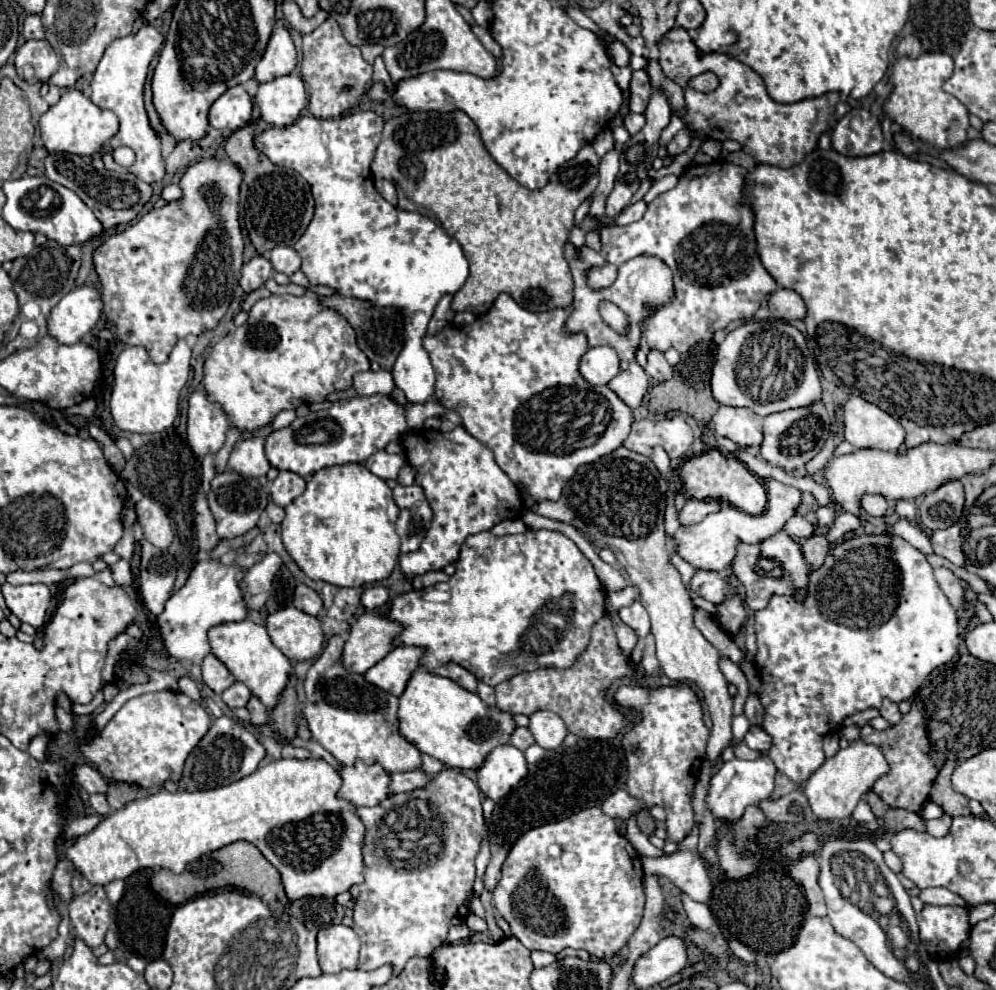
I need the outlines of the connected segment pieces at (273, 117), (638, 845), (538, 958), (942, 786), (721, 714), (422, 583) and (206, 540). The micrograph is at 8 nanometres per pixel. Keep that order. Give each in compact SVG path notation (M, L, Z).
M296 74L262 82L254 94L254 104L260 108L260 118L274 126L288 126L296 122L306 102L304 82Z
M632 814L628 820L626 820L626 840L632 844L632 848L638 852L638 854L648 854L648 856L664 856L662 850L654 848L650 842L648 842L648 836L644 832L638 830L636 826L636 814Z
M533 951L531 953L531 960L535 968L542 968L552 964L552 962L555 962L556 957L548 952Z
M948 760L942 766L942 770L938 772L938 776L934 780L934 786L930 790L930 800L934 804L938 804L944 810L944 814L948 814L948 816L968 816L970 814L968 798L954 792L952 784L950 784L950 776L952 776L956 766L958 766L956 760Z
M620 446L612 452L612 460L600 460L582 466L574 476L574 490L562 492L560 500L542 500L536 512L572 524L596 548L610 548L618 564L626 570L630 582L640 592L640 602L646 608L656 638L656 654L664 674L672 680L692 682L702 692L712 716L712 732L706 748L706 758L714 760L732 742L732 696L728 694L726 678L718 668L718 650L702 636L692 622L692 600L678 570L670 564L672 550L664 532L666 510L666 480L648 456L630 452Z
M436 570L436 572L426 572L426 574L420 574L414 578L414 588L420 590L420 588L428 588L428 586L434 586L438 582L446 582L448 576L442 572L442 570Z
M198 494L196 504L194 504L194 526L196 526L196 538L198 538L200 550L210 554L210 550L220 542L220 536L216 534L214 516L202 494Z

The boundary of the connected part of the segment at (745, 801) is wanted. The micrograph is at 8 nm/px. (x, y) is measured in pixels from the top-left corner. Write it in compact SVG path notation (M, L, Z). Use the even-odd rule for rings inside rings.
M762 756L758 760L728 760L722 762L716 774L712 774L710 784L708 784L708 796L706 796L706 806L716 820L726 820L726 822L736 822L742 818L746 806L758 804L760 800L768 798L774 790L774 776L776 776L776 766L768 756Z

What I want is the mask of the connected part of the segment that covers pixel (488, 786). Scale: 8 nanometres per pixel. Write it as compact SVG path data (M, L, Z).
M502 744L486 756L484 764L476 772L480 792L486 798L498 802L526 776L528 766L524 752L520 752L512 744Z

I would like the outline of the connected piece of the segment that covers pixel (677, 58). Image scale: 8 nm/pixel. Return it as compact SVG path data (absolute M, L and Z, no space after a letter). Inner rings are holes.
M672 28L670 32L666 32L666 36L662 36L662 40L658 42L658 50L660 50L658 62L662 66L664 76L670 80L680 80L686 102L686 112L682 116L672 114L670 124L662 130L660 146L666 146L680 130L690 130L692 136L698 134L702 138L712 138L718 142L730 138L740 144L748 144L748 154L756 162L790 168L798 164L806 154L810 154L818 146L820 134L828 132L836 122L834 108L840 100L838 94L830 92L794 104L778 104L768 96L760 74L756 74L750 66L726 54L720 52L700 54L688 30L684 28ZM702 72L714 72L720 78L720 86L714 92L702 94L688 88L686 82Z

